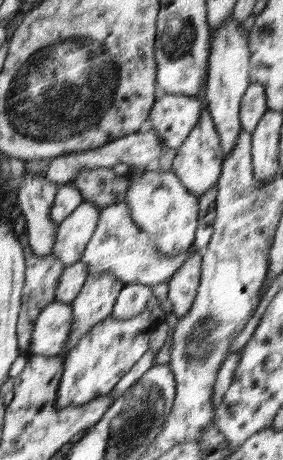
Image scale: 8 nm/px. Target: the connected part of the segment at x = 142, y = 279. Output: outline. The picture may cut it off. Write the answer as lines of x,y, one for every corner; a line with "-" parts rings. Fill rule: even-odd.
123,201
101,208
100,221
95,233
92,235
91,241
86,246
81,260
88,264
88,274
113,274
125,284
140,283
153,287
158,285
158,283
168,283
174,275
177,275
177,272
181,271
181,265
184,265
188,261
187,253
194,251
194,249
197,250
192,245
183,254
174,256
165,255
163,250
153,241
152,235
135,223
128,204

